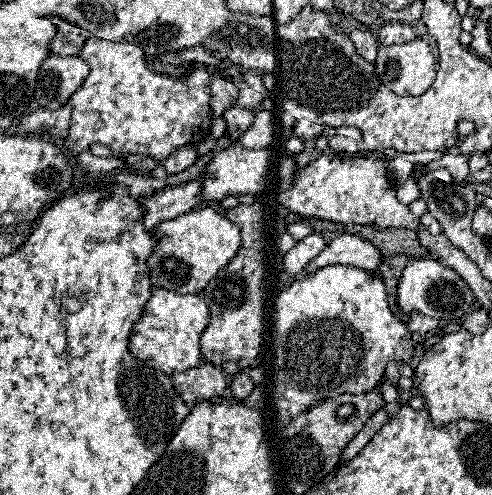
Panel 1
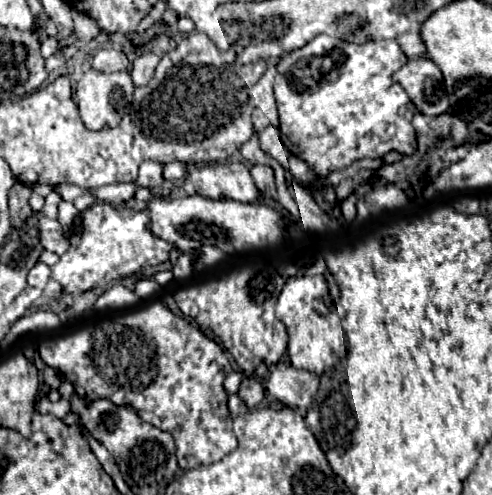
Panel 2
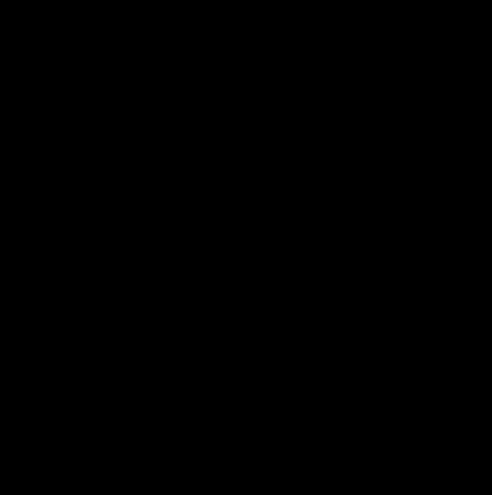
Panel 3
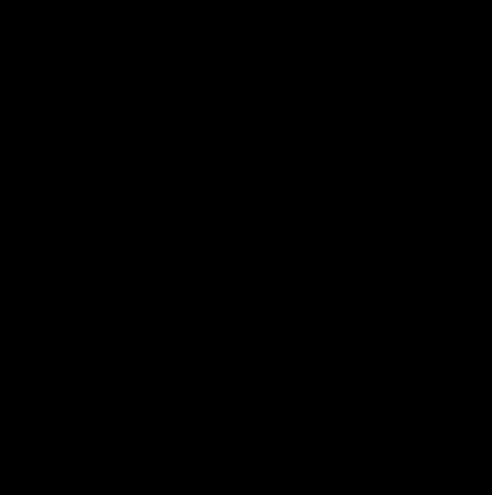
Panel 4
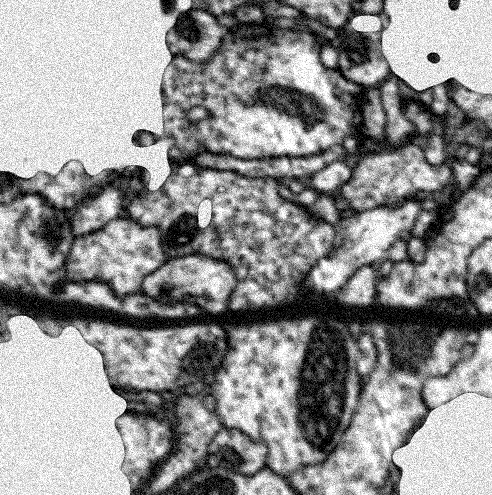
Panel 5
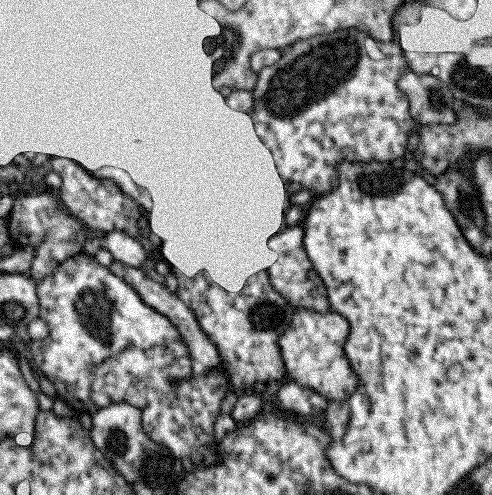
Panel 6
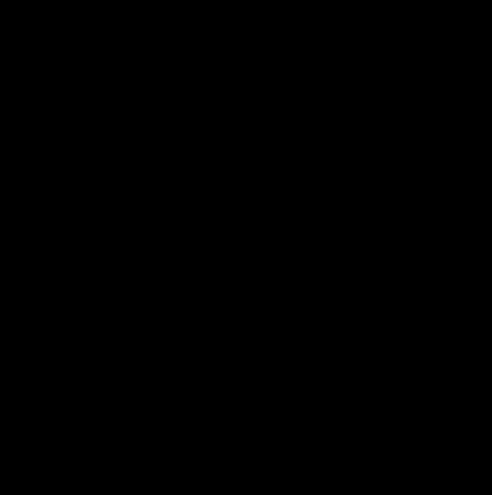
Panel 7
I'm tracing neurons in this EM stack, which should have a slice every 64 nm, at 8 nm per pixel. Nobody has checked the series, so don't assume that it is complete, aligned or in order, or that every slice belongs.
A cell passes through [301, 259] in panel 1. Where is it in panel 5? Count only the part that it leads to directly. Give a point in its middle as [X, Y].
[333, 176]

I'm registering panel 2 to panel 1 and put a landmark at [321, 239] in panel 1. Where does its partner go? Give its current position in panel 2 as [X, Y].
[141, 285]

